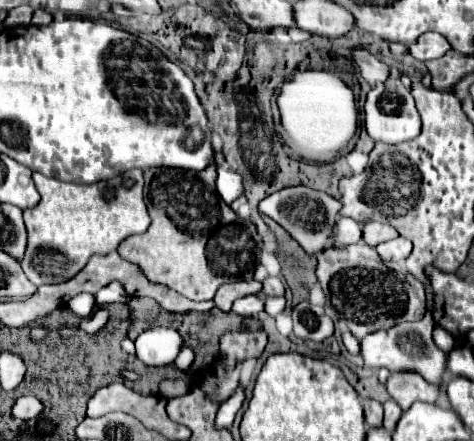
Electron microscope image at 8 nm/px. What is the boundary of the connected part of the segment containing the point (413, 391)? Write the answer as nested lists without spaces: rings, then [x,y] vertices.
[[[393,373],[387,379],[387,393],[399,403],[403,411],[407,411],[415,401],[435,403],[441,395],[441,389],[427,383],[417,373]]]

